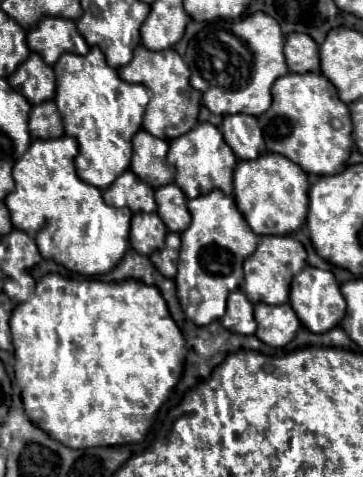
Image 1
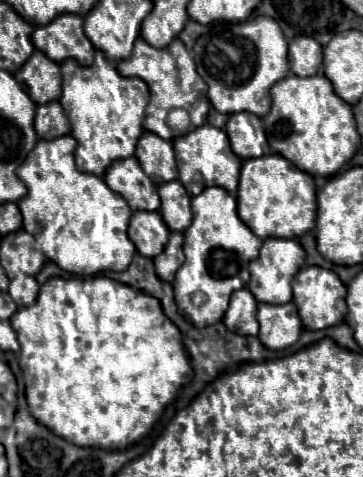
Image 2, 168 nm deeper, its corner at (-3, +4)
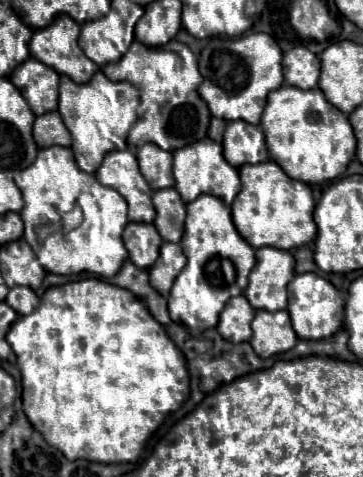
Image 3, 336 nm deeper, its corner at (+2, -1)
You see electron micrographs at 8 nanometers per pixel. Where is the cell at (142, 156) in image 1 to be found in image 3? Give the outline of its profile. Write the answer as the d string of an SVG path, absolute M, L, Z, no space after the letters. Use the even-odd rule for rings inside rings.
M143 144L135 150L135 156L139 160L143 178L147 180L147 184L153 190L173 186L173 172L171 172L173 156L171 156L171 152L157 148L157 144Z

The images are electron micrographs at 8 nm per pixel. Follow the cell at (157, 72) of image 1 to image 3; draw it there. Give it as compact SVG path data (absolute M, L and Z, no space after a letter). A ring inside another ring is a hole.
M171 40L163 48L149 48L141 42L133 42L129 46L129 52L113 64L107 64L101 68L109 80L119 82L131 82L141 92L141 104L139 104L139 118L129 130L127 144L129 148L137 148L141 144L153 142L163 150L175 150L185 144L193 144L197 140L203 140L207 136L211 112L207 104L197 94L197 88L201 84L201 74L197 68L195 54L181 42Z

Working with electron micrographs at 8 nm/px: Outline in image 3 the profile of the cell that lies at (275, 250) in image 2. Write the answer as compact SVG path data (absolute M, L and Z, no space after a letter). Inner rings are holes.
M257 248L257 264L249 274L245 298L257 310L287 308L287 284L295 276L295 258L287 250Z

